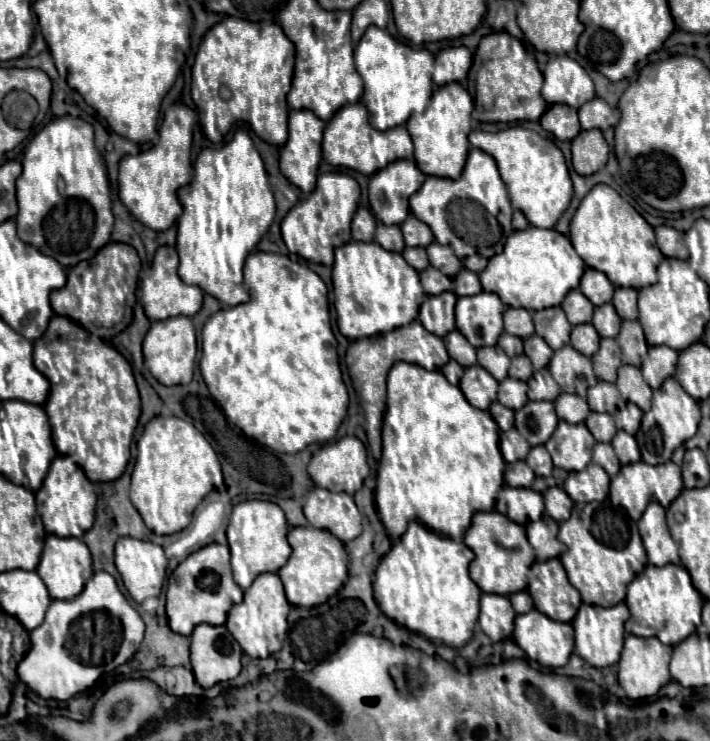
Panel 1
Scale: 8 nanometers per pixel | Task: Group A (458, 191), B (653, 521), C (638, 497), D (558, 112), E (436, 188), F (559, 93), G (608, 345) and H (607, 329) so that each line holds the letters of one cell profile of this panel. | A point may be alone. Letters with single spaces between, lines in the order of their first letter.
A E
B
C
D
F
G
H

